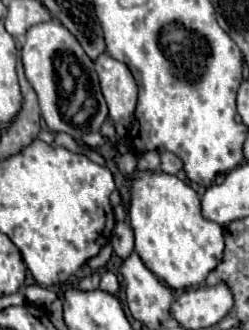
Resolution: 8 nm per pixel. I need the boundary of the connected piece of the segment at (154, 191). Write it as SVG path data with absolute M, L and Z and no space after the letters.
M133 171L129 179L129 223L135 235L135 251L165 285L171 289L187 289L199 285L223 257L223 229L205 219L199 211L197 191L163 171Z

